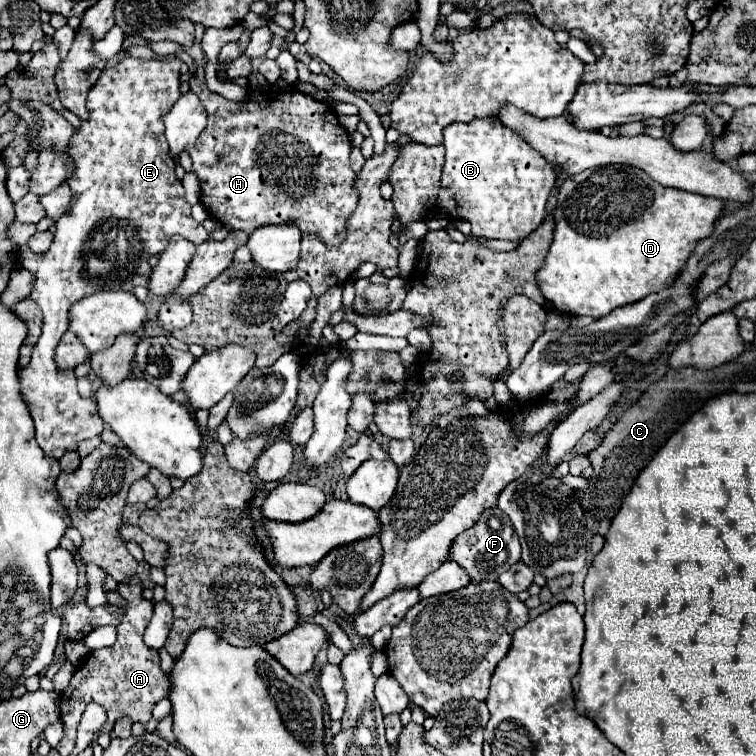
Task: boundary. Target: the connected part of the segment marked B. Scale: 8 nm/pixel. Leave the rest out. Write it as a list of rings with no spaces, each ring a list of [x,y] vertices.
[[[484,117],[444,129],[446,165],[438,207],[452,219],[468,219],[474,237],[522,241],[542,223],[546,201],[556,185],[556,167],[498,119]]]

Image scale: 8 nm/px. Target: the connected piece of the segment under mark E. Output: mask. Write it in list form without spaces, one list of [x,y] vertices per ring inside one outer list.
[[[126,57],[118,65],[102,71],[98,83],[88,93],[86,105],[90,111],[90,121],[82,121],[82,127],[74,133],[68,149],[76,163],[76,171],[66,181],[72,189],[72,201],[68,213],[56,221],[54,243],[46,253],[34,253],[27,244],[17,251],[18,262],[36,275],[32,299],[38,303],[44,315],[42,335],[34,345],[30,365],[20,373],[20,383],[36,425],[36,443],[46,455],[54,459],[60,459],[68,451],[76,451],[80,441],[98,435],[104,425],[104,421],[98,417],[94,399],[80,397],[74,369],[60,369],[56,365],[56,347],[70,325],[70,307],[92,291],[132,291],[138,285],[148,285],[148,275],[152,271],[148,267],[148,259],[152,255],[160,255],[174,235],[182,235],[194,245],[200,245],[208,239],[206,229],[192,219],[192,207],[184,199],[184,187],[174,175],[174,161],[164,139],[162,115],[166,115],[180,97],[180,65],[182,59],[144,61],[138,57]]]

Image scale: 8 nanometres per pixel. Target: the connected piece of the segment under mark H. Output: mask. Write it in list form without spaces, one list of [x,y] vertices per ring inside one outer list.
[[[206,61],[196,63],[196,71],[188,83],[190,91],[200,97],[208,111],[208,125],[186,151],[192,157],[192,171],[200,181],[200,203],[210,217],[248,235],[262,225],[296,223],[302,233],[320,237],[326,247],[342,245],[346,239],[346,223],[358,203],[358,191],[354,189],[356,173],[350,169],[350,137],[338,123],[334,109],[294,87],[270,91],[270,105],[254,101],[249,92],[244,101],[228,101],[204,85],[204,67]]]

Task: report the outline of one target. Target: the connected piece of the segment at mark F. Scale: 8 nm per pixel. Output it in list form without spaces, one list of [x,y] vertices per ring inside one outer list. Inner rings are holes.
[[[498,507],[486,509],[478,523],[466,533],[462,533],[458,541],[454,541],[454,549],[450,549],[450,559],[462,565],[472,577],[472,581],[498,581],[504,571],[508,571],[514,563],[520,561],[520,541],[510,517],[506,517],[506,513],[502,513]]]

